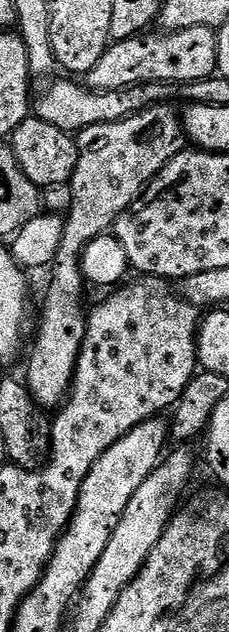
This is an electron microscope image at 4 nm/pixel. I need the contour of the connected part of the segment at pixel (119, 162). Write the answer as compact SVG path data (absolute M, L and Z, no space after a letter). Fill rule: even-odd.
M173 105L148 107L138 115L129 115L114 123L91 125L76 136L79 161L75 165L75 173L69 183L71 189L71 205L67 212L63 241L55 253L51 264L53 280L49 283L49 292L45 295L45 312L41 315L41 329L37 333L37 344L29 355L29 368L23 376L31 397L38 408L60 408L69 397L73 385L73 374L79 361L81 346L85 340L87 322L87 306L85 307L85 290L87 284L81 268L81 254L95 241L95 237L110 234L117 226L117 219L130 205L141 196L142 190L161 172L177 152L183 147L183 119Z

